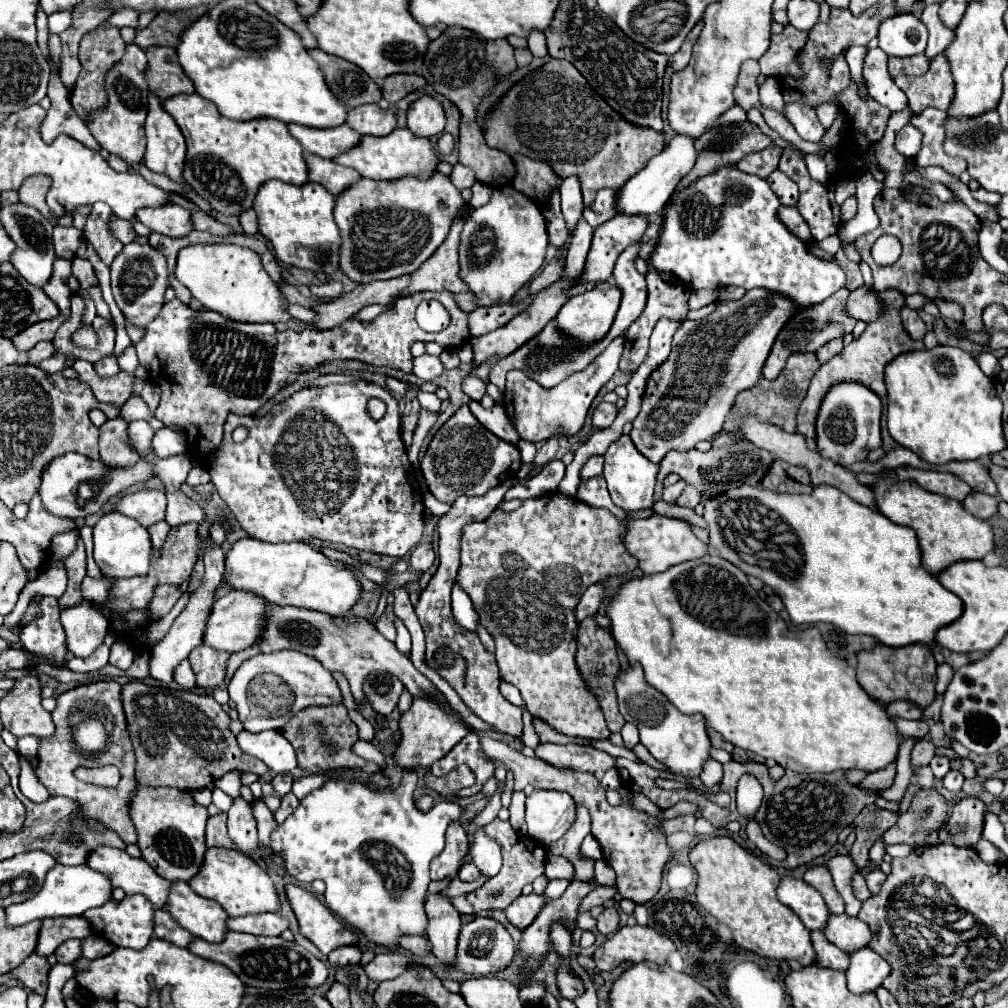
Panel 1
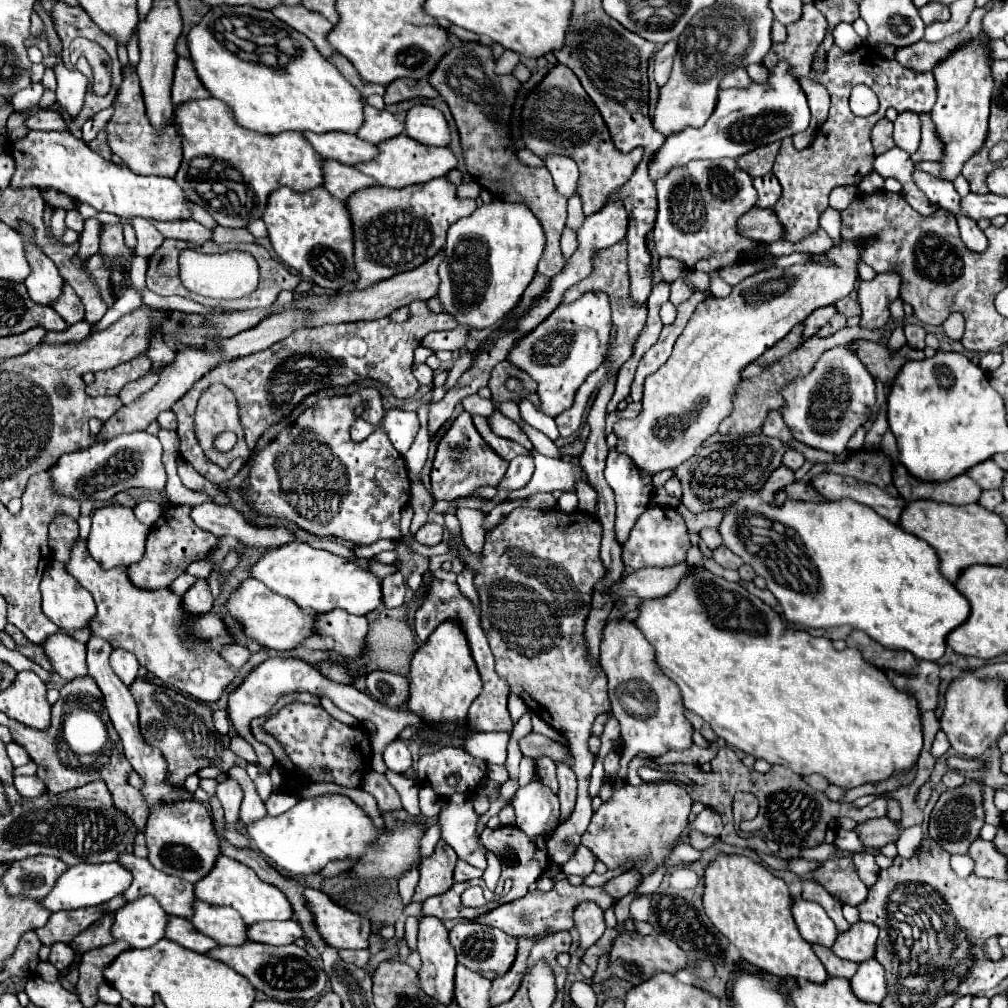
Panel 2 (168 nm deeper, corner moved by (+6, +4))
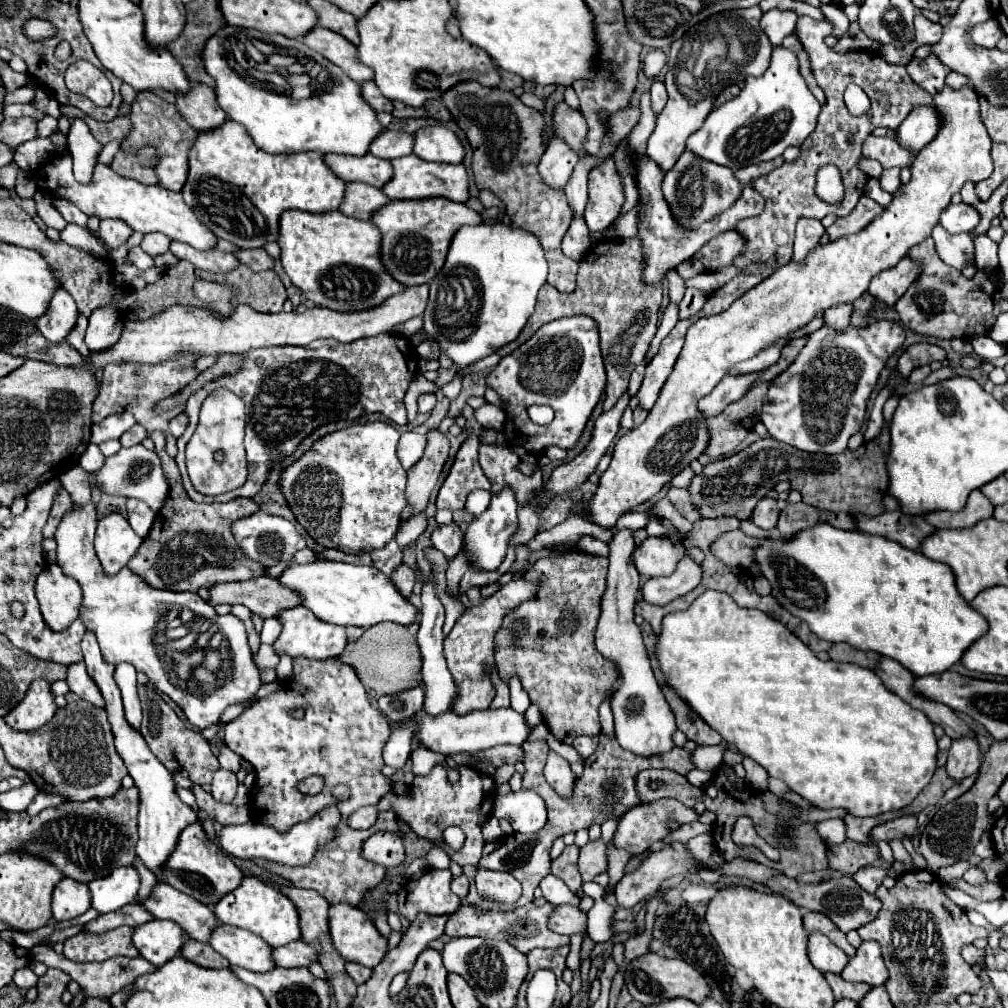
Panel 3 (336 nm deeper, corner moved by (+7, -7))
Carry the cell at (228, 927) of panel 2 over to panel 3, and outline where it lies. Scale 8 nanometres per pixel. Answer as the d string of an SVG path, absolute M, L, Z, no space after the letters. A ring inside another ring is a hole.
M218 925L212 929L208 943L222 957L226 957L230 965L238 965L248 971L260 971L260 973L270 971L274 967L270 955L272 947L250 931Z

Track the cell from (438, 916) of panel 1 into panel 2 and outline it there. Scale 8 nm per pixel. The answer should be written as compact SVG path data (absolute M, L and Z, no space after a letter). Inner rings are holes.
M421 918L419 920L419 944L417 944L417 952L421 956L421 968L417 972L419 978L419 988L439 1000L441 1004L449 1006L453 1002L453 978L455 978L455 966L457 966L457 958L453 952L453 946L449 944L449 932L445 930L443 922L439 918Z

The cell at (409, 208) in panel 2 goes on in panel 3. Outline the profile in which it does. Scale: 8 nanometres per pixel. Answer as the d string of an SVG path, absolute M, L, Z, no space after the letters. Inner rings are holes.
M444 197L412 199L412 201L390 201L372 213L370 221L380 229L380 259L384 269L402 285L422 285L434 279L442 269L450 241L462 225L478 225L482 217L466 207Z

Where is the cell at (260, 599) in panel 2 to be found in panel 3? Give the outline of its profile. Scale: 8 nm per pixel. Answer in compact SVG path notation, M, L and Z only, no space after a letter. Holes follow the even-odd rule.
M298 605L292 609L284 609L276 615L276 619L282 623L282 633L274 641L274 651L278 655L288 655L288 657L306 657L306 659L328 659L328 657L338 657L344 651L344 645L348 643L344 627L324 623L312 615L306 607Z

